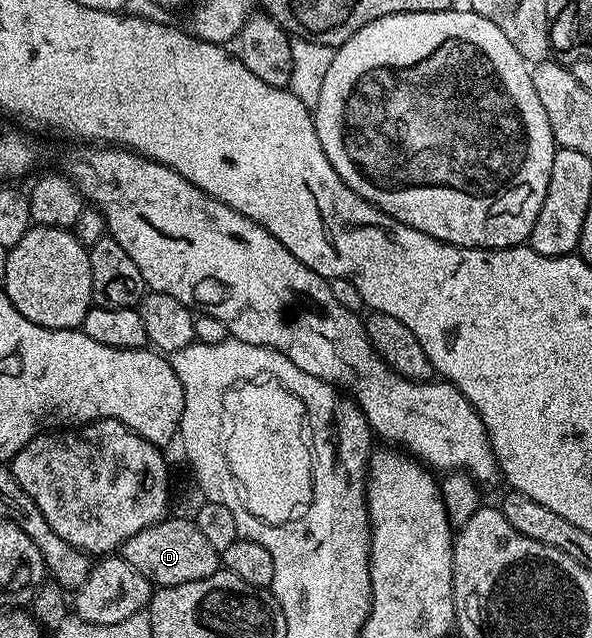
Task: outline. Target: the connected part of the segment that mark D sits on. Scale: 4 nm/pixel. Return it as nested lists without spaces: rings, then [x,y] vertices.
[[[166,517],[160,523],[153,523],[147,529],[135,533],[119,548],[120,558],[131,565],[131,569],[139,569],[143,577],[147,577],[154,588],[174,587],[187,581],[199,581],[203,577],[211,577],[219,570],[219,553],[199,533],[196,522],[189,519],[173,519]]]

